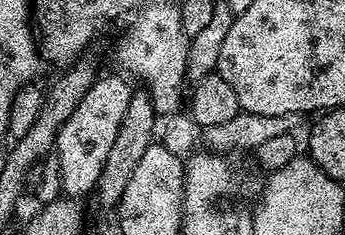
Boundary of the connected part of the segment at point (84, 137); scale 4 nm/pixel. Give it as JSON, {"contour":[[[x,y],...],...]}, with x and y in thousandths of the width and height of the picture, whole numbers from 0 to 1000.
{"contour":[[[342,319],[316,332],[281,328],[278,353],[238,409],[238,443],[214,460],[203,511],[180,528],[168,562],[168,596],[157,626],[157,664],[174,719],[174,804],[200,843],[241,847],[241,826],[264,830],[284,783],[284,749],[296,749],[296,698],[307,681],[319,630],[330,630],[330,596],[342,583],[342,540],[354,528],[354,494],[365,494],[365,460],[377,460],[377,409],[386,370]]]}

